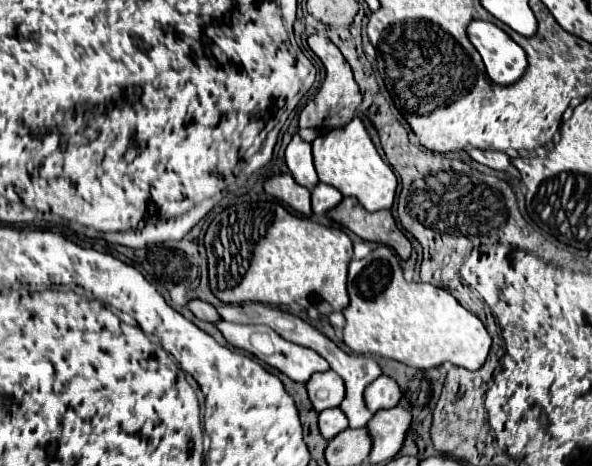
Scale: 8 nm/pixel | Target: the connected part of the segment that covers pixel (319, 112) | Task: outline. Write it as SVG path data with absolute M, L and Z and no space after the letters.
M309 35L309 47L311 51L323 61L325 69L327 69L327 77L319 89L319 93L315 95L315 99L311 103L305 105L305 109L301 111L299 115L299 127L313 127L313 129L321 129L321 127L327 127L327 129L341 129L345 127L345 123L349 123L353 117L355 117L355 111L357 107L361 105L361 93L359 93L359 87L353 79L353 73L351 73L351 67L349 63L345 61L345 57L341 55L341 51L337 49L335 43L331 43L331 39L323 37L323 35Z

